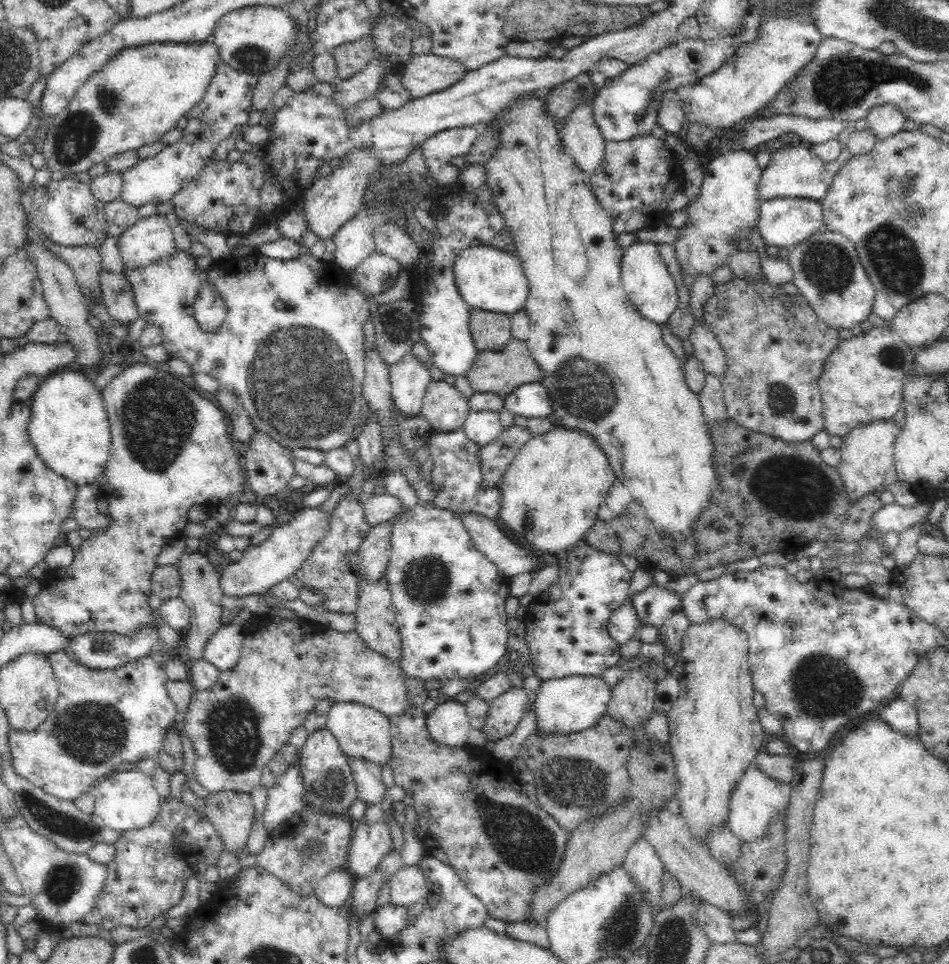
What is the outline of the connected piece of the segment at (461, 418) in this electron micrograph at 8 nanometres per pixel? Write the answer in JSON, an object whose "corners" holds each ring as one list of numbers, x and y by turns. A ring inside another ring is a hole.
{"corners":[[443,380,428,383,421,414,437,432,454,432,463,428,470,407,467,398]]}

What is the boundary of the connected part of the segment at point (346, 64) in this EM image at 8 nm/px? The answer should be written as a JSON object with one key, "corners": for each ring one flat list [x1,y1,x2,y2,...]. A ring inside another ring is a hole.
{"corners":[[370,35,335,47,333,58,337,67,338,79,351,78,368,66,368,62,375,56,375,42]]}

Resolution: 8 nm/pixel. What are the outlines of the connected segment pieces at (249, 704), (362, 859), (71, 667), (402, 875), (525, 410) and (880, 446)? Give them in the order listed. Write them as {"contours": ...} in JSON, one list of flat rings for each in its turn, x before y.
{"contours":[[[274,616,254,634,245,631,242,654,232,670,219,672,213,687,193,690,185,713,185,731,195,750,194,776,209,794,250,794,261,784,264,766,289,742,291,732,315,711,317,701,363,704,389,718,407,711,405,677,399,665,372,651,355,630,338,632,301,618]],[[358,821,348,847,347,871,354,878,368,876,378,868,380,860,394,850,388,823,384,821,370,824]],[[64,650,48,655,48,660,59,688,54,712,32,732,13,728,8,732,12,767,18,775,32,781,50,796,73,802,78,796,95,789,99,780,116,771,121,762,137,763,145,758,157,758,164,734,176,714,176,707,165,687,168,678,161,661,151,654,114,669,98,671,78,665]],[[402,865,390,878,391,903,396,906,408,907,422,902,429,893,423,870,419,865]],[[540,381,521,384,503,398,508,412,524,418,540,418,551,413,551,400,548,391]],[[874,420,868,424,858,424,842,437,841,461,837,471,844,483,845,495,848,500,856,502,862,496,877,491,884,484,884,474,893,464,893,446,899,428,900,426,897,426,892,420]]]}

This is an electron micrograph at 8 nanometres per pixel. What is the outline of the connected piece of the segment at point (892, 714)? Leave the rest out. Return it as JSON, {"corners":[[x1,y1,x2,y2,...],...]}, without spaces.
{"corners":[[899,696,886,702,886,706,880,710,878,716,896,732,908,736,919,736,919,720,916,709]]}

